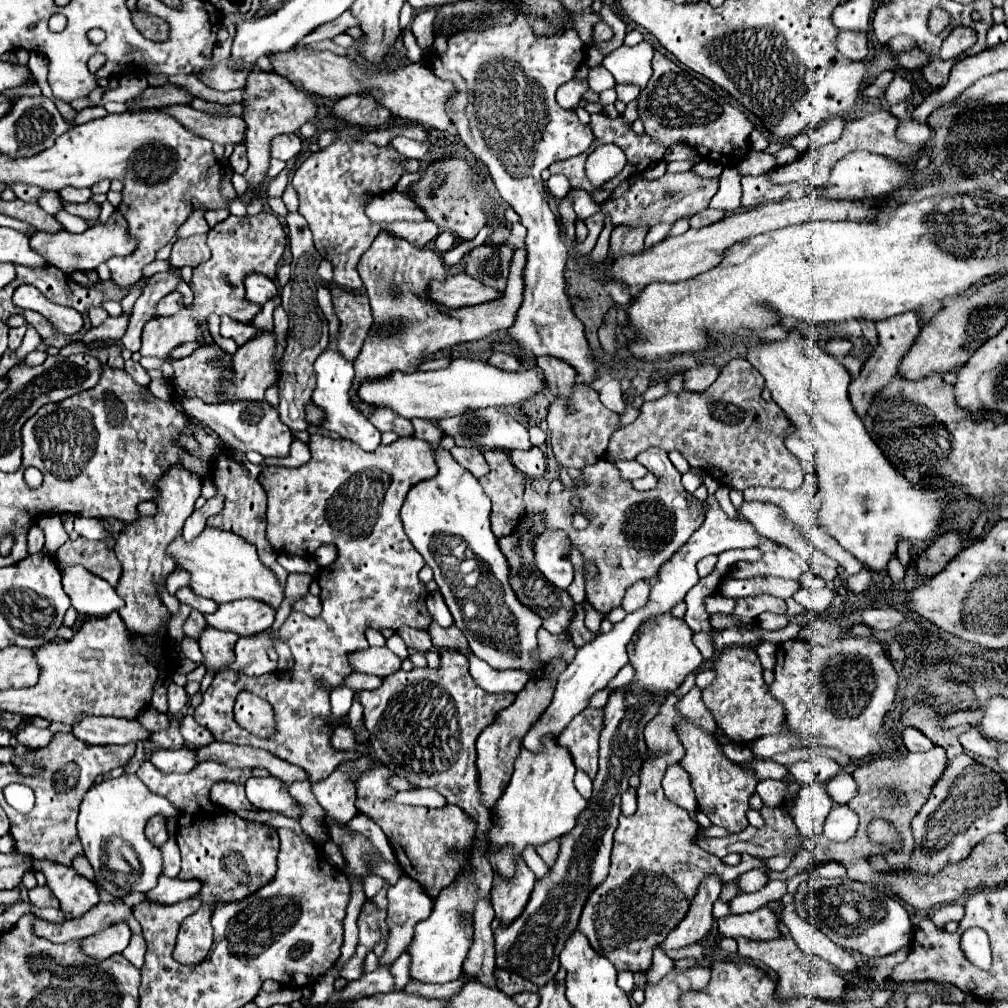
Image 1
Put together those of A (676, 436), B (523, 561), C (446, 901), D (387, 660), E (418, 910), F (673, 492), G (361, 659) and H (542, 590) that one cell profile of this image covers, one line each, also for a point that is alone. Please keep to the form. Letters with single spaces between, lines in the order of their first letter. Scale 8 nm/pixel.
A
B H
C
D G
E
F

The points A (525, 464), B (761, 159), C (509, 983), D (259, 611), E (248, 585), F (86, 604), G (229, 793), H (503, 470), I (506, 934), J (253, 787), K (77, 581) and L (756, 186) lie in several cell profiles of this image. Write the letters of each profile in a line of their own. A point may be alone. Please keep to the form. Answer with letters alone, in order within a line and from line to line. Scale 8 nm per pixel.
A
B
C
D
E
F K
G
H
I
J
L

